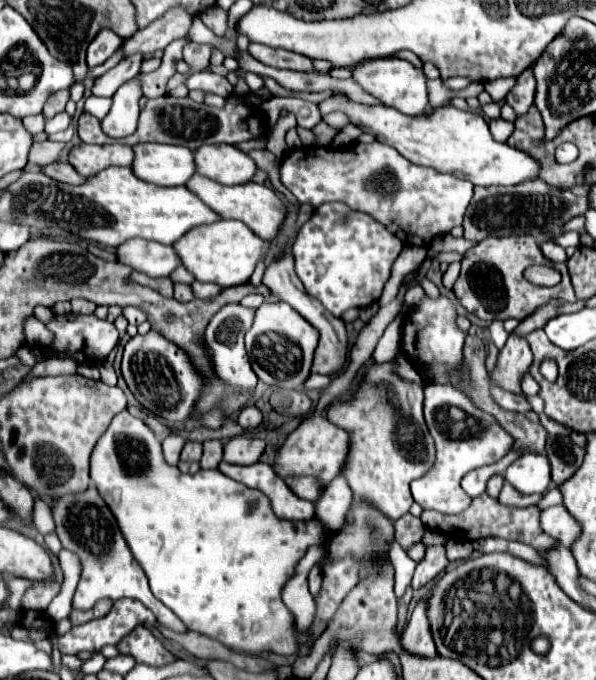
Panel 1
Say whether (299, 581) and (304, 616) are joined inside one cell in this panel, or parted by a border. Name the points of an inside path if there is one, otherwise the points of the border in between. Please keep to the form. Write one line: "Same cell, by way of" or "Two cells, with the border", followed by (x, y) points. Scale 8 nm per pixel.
Same cell, by way of (296, 599)

